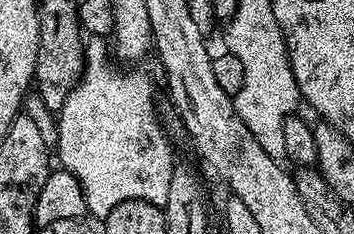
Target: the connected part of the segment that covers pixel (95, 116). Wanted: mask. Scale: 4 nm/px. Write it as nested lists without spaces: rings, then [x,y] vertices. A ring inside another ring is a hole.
[[[91,36],[85,41],[86,68],[78,79],[78,84],[68,94],[62,111],[57,113],[58,143],[56,160],[63,169],[73,174],[84,190],[87,213],[92,217],[104,218],[120,202],[143,200],[162,206],[168,198],[168,186],[171,185],[176,163],[174,152],[170,149],[170,140],[158,121],[158,112],[154,109],[154,88],[142,72],[121,72],[110,65],[111,53],[108,44],[101,36]]]

